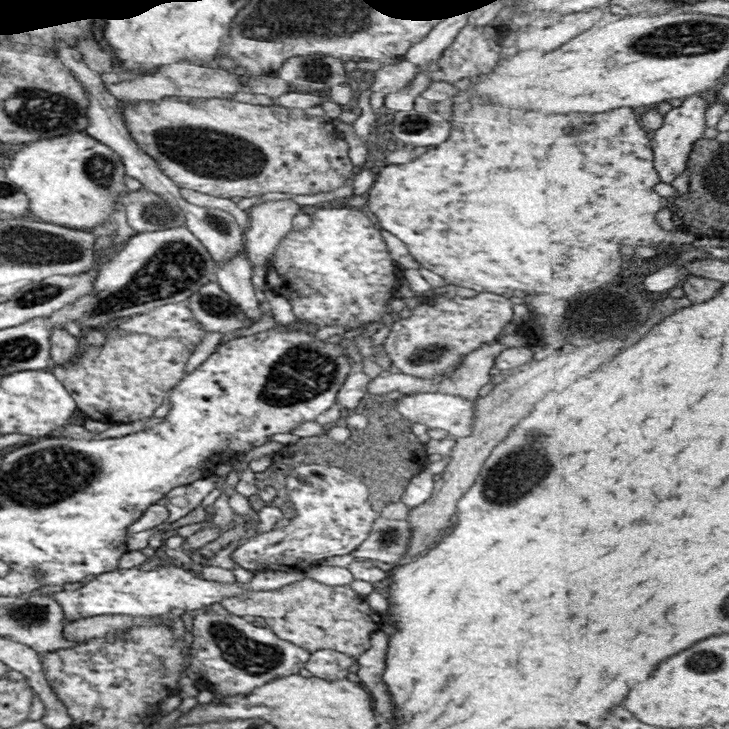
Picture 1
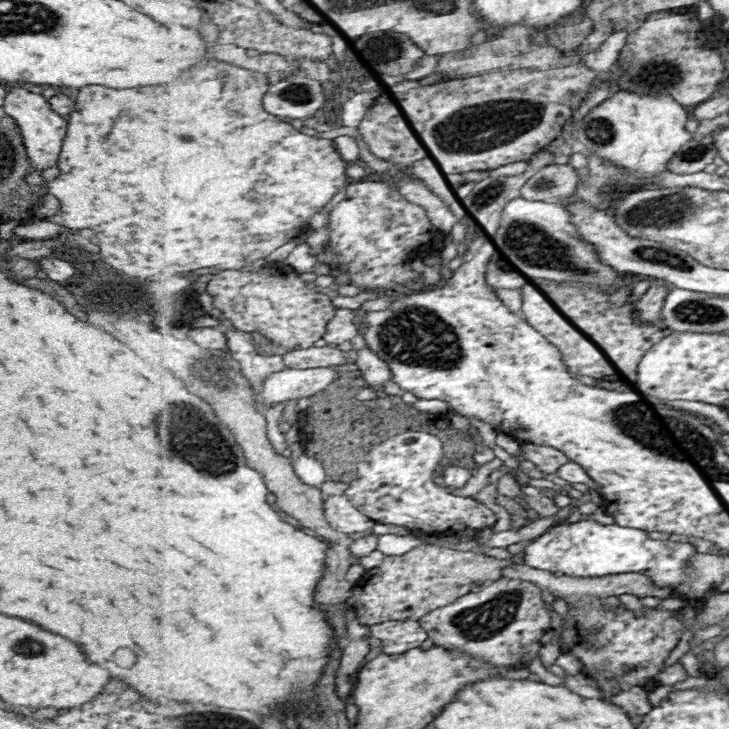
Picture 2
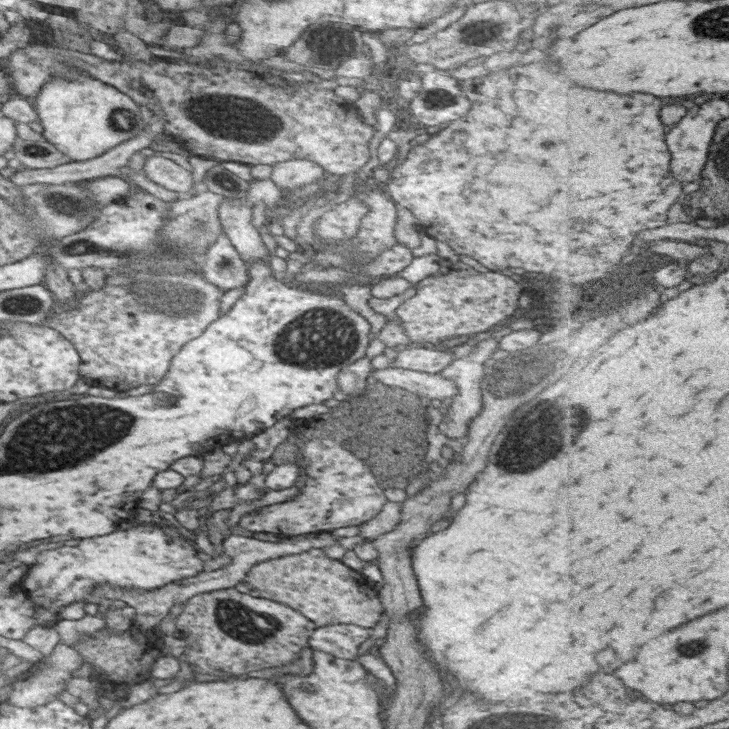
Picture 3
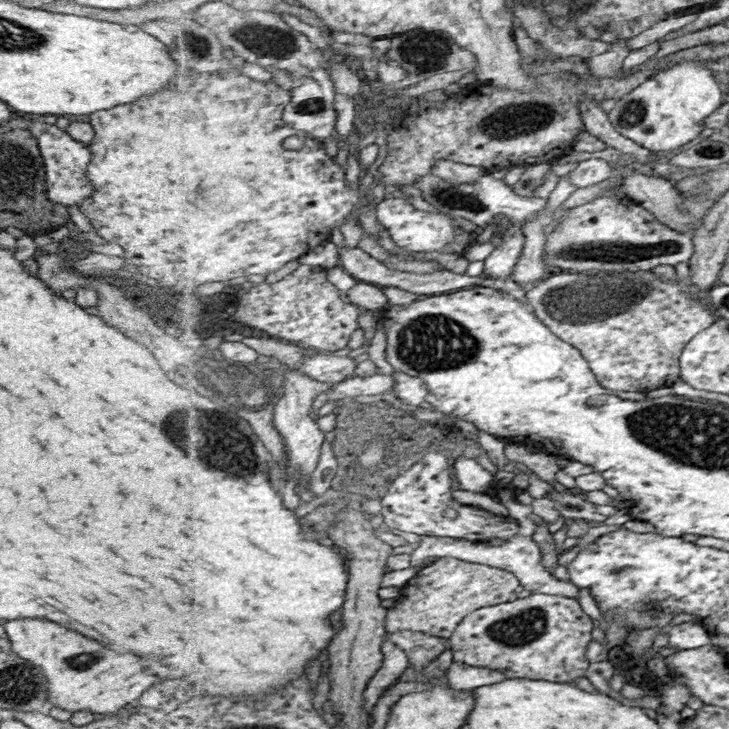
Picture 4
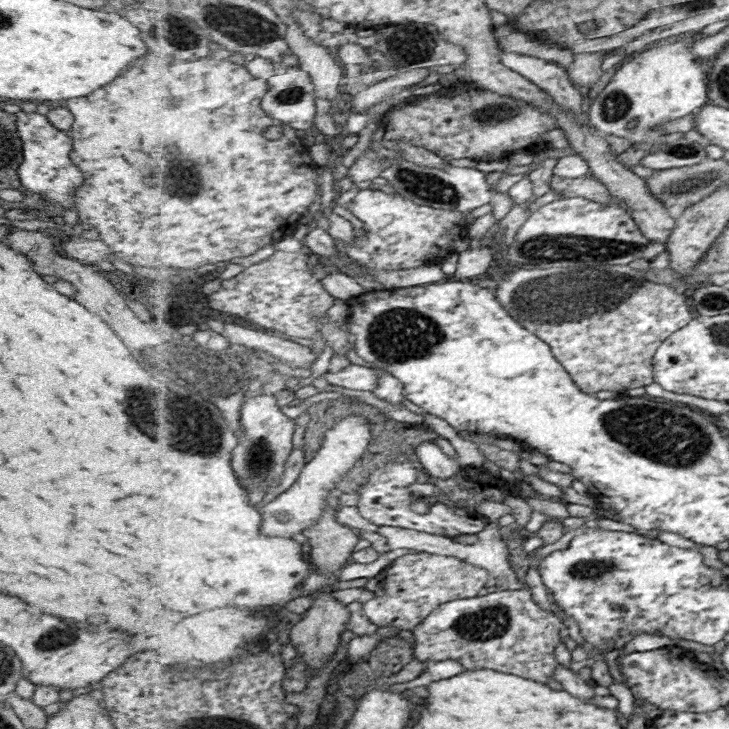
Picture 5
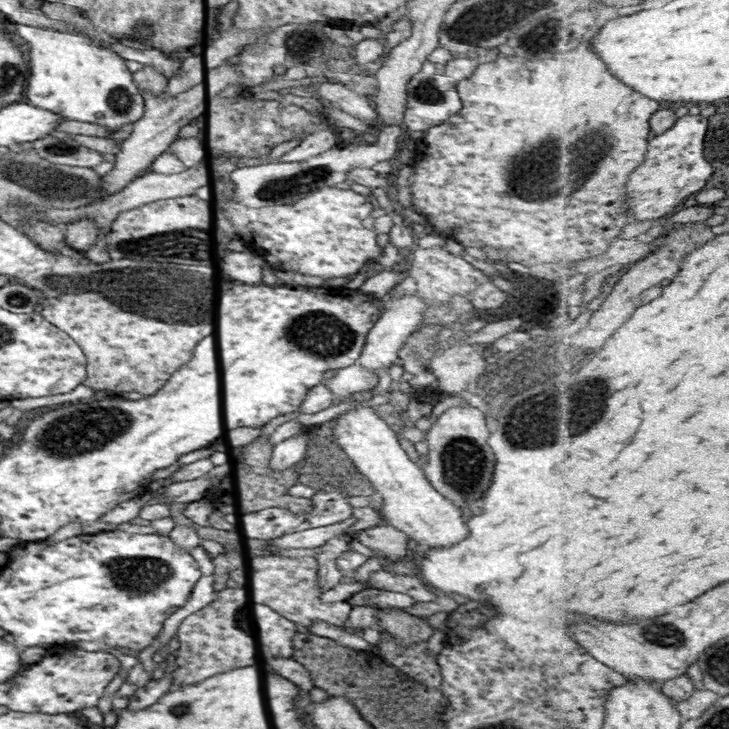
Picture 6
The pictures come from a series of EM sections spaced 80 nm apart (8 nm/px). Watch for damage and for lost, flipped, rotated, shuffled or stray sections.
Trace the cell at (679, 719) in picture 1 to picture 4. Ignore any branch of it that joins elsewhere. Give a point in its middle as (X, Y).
(107, 682)

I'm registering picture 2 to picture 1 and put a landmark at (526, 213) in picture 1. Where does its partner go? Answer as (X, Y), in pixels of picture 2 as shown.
(186, 191)

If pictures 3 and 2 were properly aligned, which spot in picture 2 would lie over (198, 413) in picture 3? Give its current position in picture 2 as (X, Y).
(538, 406)

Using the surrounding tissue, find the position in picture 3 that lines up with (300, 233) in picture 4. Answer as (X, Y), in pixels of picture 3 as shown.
(453, 223)

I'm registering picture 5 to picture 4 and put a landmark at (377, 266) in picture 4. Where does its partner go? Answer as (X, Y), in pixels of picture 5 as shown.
(351, 258)

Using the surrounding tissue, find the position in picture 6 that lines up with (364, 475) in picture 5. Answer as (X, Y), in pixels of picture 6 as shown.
(353, 476)

